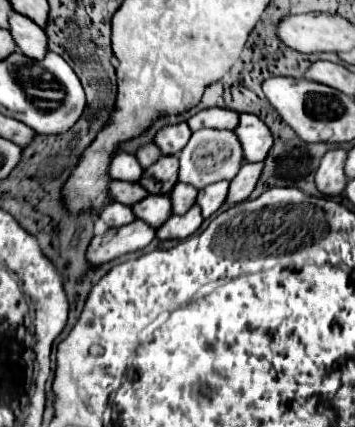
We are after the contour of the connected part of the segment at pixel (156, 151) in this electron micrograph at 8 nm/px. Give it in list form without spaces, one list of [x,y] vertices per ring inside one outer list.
[[[151,143],[151,145],[145,145],[145,147],[141,147],[139,149],[139,153],[137,153],[137,159],[139,159],[139,163],[147,169],[147,167],[151,167],[153,163],[157,163],[157,159],[161,159],[161,149],[155,145],[155,143]]]

